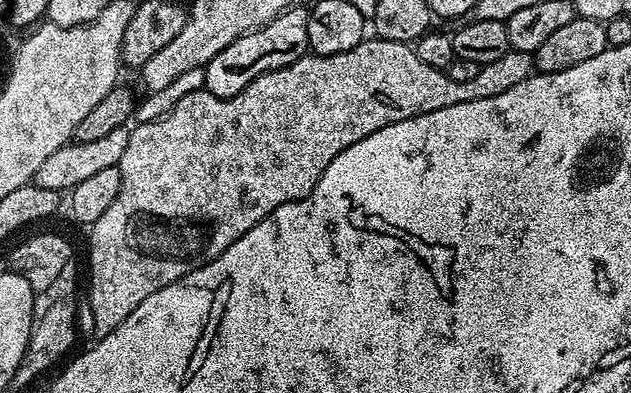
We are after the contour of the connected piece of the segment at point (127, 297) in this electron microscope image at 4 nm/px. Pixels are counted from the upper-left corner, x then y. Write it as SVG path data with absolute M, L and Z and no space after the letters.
M367 36L357 44L357 48L349 48L349 52L337 52L333 56L321 56L308 52L285 68L277 68L273 72L265 72L257 76L257 80L250 82L244 90L237 92L237 96L232 98L218 98L205 88L197 92L189 92L189 96L177 100L175 107L163 118L132 125L129 145L125 147L125 153L122 154L118 165L121 172L121 192L117 192L117 200L109 204L109 209L101 216L101 220L91 223L89 227L91 251L88 252L87 258L91 261L91 283L88 286L86 283L85 286L85 302L86 305L87 302L91 305L91 322L95 325L96 335L102 336L116 330L121 320L125 320L125 316L129 316L129 312L133 312L133 308L137 308L141 300L153 296L153 292L161 292L161 288L181 280L181 276L217 260L217 256L221 256L221 252L225 252L229 244L245 236L245 232L249 232L253 224L269 216L269 212L281 208L281 204L296 202L309 192L313 192L325 168L329 168L329 164L333 164L335 157L345 152L345 148L357 144L357 140L365 140L365 136L373 136L373 132L389 124L397 124L401 120L437 112L437 108L453 108L453 104L465 104L469 100L485 100L489 96L501 96L501 92L509 92L509 88L521 84L534 73L536 73L534 57L520 50L510 49L505 52L505 56L493 60L493 64L480 66L473 80L464 82L449 80L446 70L429 68L429 64L424 64L417 57L414 45Z

